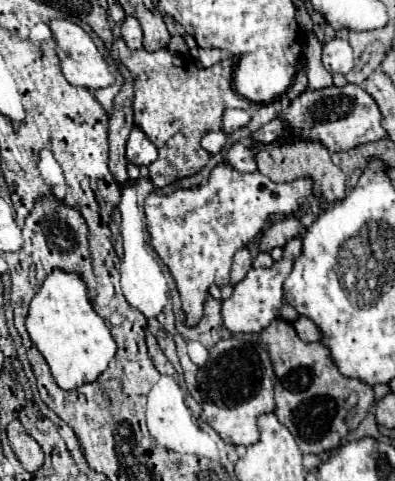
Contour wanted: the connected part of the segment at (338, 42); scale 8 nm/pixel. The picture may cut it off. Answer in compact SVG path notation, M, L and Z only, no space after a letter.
M335 37L323 45L323 67L329 73L349 73L353 69L353 51L347 39Z

